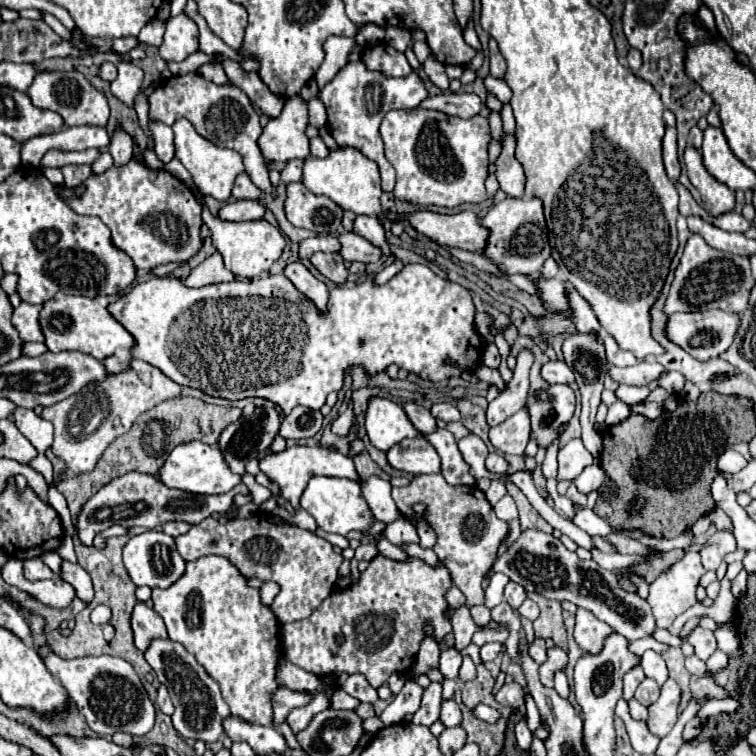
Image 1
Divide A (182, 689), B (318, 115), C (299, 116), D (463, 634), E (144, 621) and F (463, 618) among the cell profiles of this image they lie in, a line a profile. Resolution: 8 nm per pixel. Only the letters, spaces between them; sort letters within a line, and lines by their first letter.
A
B
C
D F
E

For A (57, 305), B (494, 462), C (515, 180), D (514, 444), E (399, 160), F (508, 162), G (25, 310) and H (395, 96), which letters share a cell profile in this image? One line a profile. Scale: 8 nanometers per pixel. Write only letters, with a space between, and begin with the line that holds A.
A
B
C F
D
E
G
H

